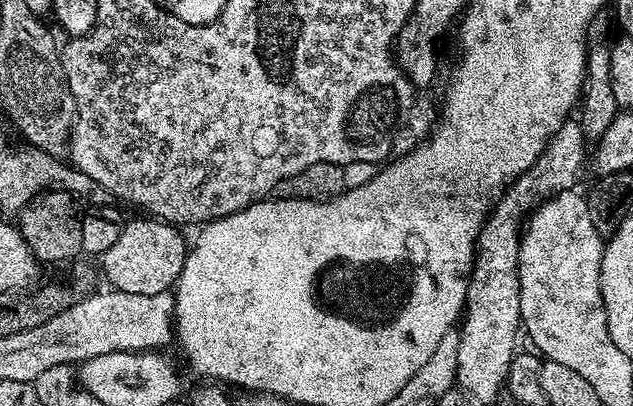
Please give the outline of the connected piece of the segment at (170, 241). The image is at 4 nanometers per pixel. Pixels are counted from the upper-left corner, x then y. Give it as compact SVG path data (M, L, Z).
M143 218L129 219L122 234L114 241L114 246L106 250L102 257L104 276L111 287L126 294L158 294L167 292L182 274L182 266L188 257L189 245L184 244L184 236L179 227L165 220Z

